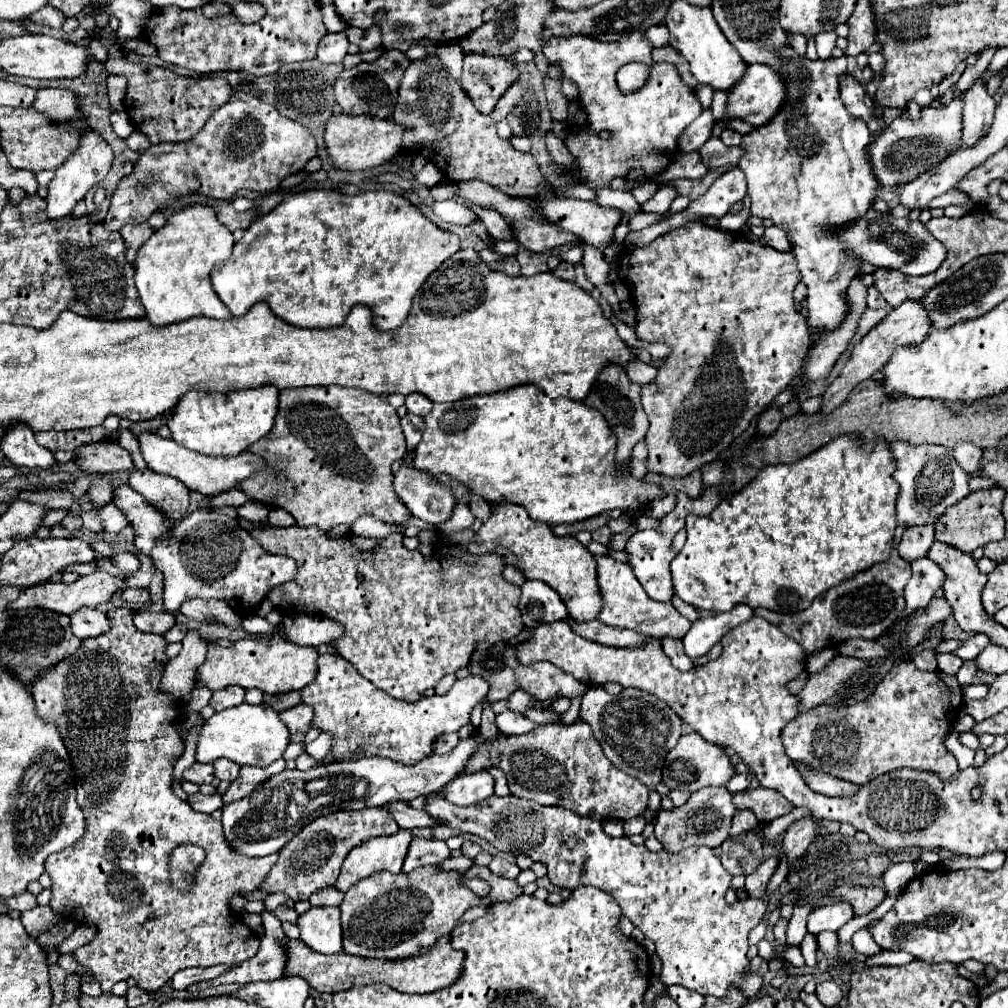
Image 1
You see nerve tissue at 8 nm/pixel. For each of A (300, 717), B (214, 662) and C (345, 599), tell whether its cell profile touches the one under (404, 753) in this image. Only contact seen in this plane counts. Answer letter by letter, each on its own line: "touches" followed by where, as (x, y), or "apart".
A: touches (310, 709)
B: touches (315, 675)
C: touches (373, 683)

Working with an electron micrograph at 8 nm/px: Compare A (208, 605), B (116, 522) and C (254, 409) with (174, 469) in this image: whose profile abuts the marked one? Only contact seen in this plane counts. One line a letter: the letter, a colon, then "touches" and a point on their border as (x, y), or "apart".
A: apart
B: apart
C: touches (203, 453)

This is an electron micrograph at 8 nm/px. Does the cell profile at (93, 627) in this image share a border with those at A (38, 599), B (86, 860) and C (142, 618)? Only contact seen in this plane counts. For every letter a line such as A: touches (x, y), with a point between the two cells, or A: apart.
A: touches (83, 606)
B: touches (106, 632)
C: apart

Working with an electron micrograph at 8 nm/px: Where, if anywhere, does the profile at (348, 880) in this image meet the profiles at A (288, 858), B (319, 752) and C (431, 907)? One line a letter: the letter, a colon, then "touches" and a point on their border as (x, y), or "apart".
A: touches (356, 846)
B: apart
C: touches (372, 874)

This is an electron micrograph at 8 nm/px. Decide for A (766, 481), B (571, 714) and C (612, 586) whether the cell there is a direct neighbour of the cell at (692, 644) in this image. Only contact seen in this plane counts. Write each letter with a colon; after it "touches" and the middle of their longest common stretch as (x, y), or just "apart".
A: touches (736, 605)
B: apart
C: touches (686, 632)

